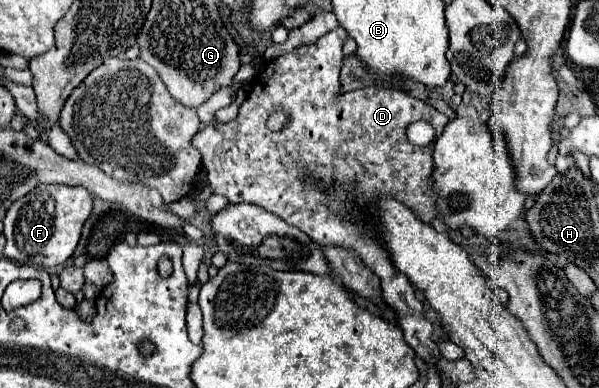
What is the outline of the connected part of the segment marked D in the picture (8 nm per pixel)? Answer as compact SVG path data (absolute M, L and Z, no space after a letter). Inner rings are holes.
M335 28L317 42L269 62L253 78L237 118L227 124L211 122L203 126L193 138L193 146L203 154L203 168L215 194L225 196L231 204L247 202L265 208L303 230L321 246L331 244L353 250L381 278L385 302L393 310L399 310L399 326L405 342L421 360L435 364L439 348L431 340L433 326L423 318L423 302L417 300L411 282L405 274L397 272L383 248L379 220L369 218L377 218L377 208L371 204L381 196L389 196L413 210L419 220L431 224L435 218L435 194L429 176L435 142L419 148L407 142L405 132L411 122L425 120L435 128L435 136L439 136L449 120L431 104L415 100L401 90L367 86L339 94L345 38L343 30ZM277 110L283 110L291 118L289 126L279 134L271 132L265 124ZM305 174L311 174L315 184L303 178ZM327 186L345 190L347 204L355 204L349 216L339 216L327 208L323 194Z

